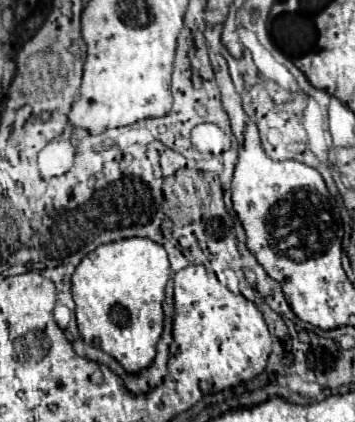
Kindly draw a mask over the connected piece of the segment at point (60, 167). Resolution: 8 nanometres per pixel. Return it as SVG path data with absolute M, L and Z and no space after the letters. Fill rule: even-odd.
M65 131L59 139L49 143L41 153L39 153L39 169L43 177L55 177L63 175L71 169L73 165L73 145L69 143L69 131Z

